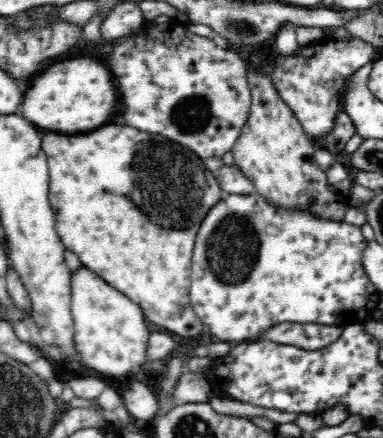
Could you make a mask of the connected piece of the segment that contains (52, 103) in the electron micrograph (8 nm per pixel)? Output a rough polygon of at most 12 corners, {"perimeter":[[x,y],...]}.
{"perimeter":[[88,58],[38,74],[19,112],[84,132],[116,114],[112,70]]}

